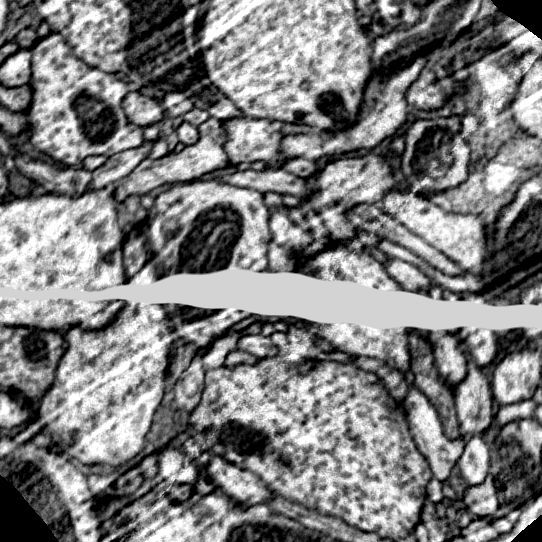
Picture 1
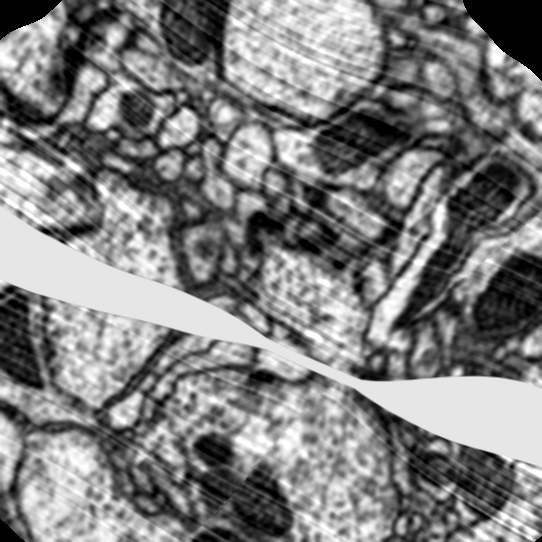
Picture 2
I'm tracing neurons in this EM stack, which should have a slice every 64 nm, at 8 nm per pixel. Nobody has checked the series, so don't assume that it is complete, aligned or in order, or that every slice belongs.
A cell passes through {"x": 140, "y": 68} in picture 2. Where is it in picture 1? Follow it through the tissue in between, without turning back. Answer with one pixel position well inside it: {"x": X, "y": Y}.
{"x": 143, "y": 110}

